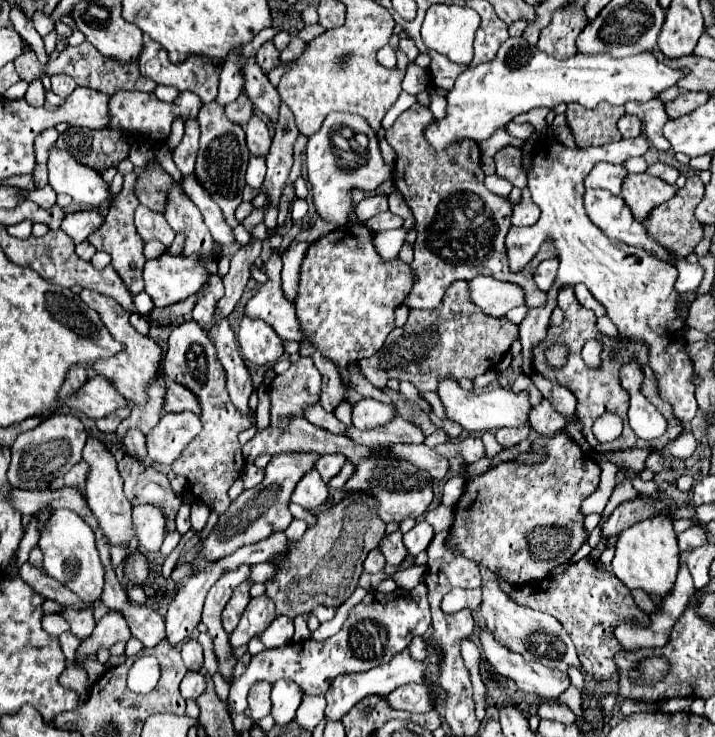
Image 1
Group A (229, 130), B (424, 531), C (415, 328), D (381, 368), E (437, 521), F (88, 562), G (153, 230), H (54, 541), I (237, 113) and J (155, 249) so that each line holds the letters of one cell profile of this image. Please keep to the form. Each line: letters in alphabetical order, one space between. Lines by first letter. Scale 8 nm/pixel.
A
B
C D
E
F H
G
I
J

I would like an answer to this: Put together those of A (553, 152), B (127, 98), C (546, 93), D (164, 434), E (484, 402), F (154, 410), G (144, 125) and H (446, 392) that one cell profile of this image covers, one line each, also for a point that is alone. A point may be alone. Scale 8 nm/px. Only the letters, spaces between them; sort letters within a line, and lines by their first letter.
A
B G
C
D
E H
F

